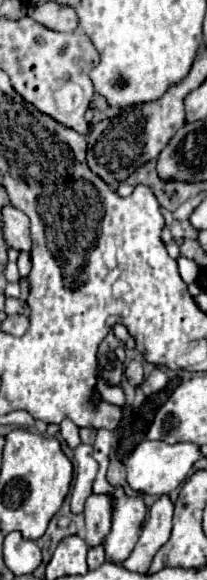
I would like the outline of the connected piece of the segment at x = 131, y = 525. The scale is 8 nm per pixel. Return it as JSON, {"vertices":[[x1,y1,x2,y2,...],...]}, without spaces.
{"vertices":[[100,472,94,482,94,494,108,494,112,500,112,532,106,536,104,548,112,562,124,562,140,536,148,512,146,502,142,496,126,496,120,486,110,484]]}

